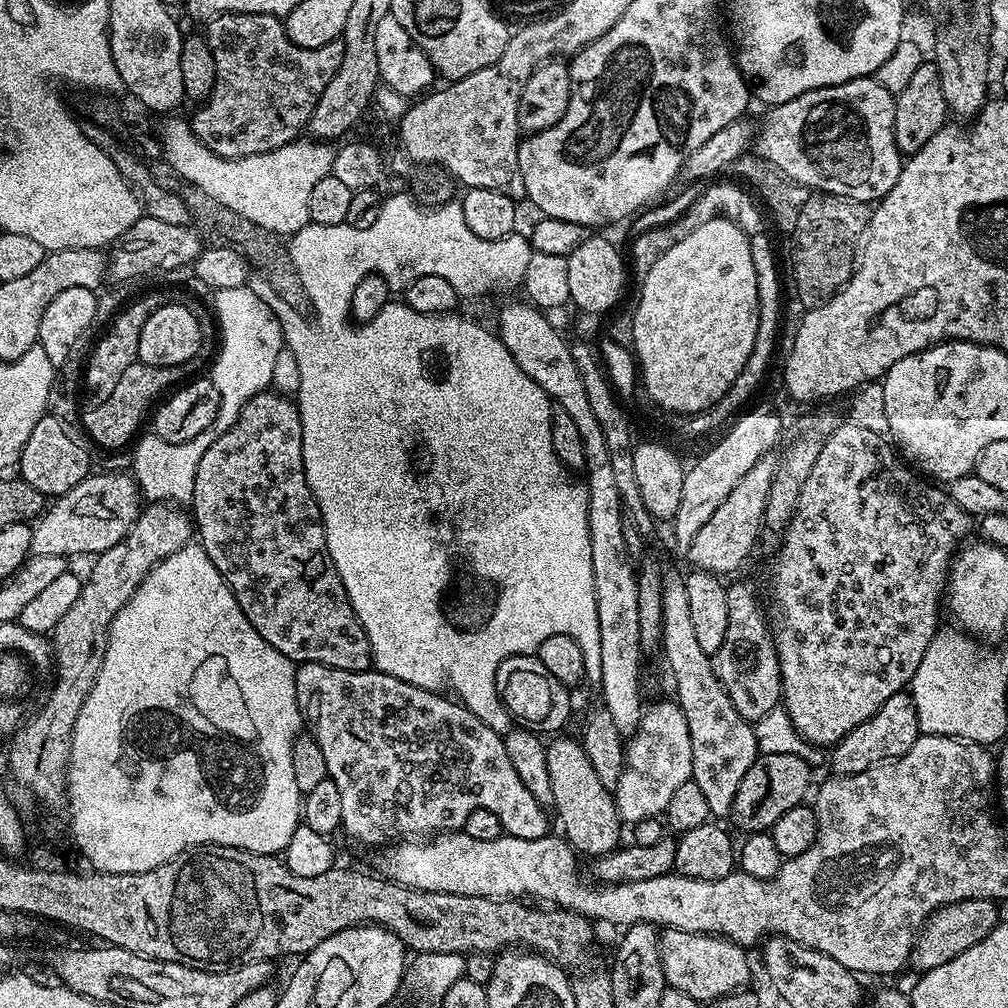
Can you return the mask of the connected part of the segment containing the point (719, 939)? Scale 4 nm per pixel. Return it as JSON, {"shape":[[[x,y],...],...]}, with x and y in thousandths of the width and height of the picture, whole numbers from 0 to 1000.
{"shape":[[[660,920],[654,926],[653,939],[660,977],[669,982],[678,982],[685,986],[685,990],[705,994],[743,979],[746,960],[738,945],[741,943],[718,929],[699,929],[692,925]]]}

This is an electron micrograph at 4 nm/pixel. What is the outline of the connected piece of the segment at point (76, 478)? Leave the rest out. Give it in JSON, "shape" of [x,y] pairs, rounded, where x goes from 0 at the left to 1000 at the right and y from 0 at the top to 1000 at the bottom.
{"shape":[[[46,411],[40,416],[38,423],[34,423],[30,435],[26,435],[26,442],[18,461],[19,475],[30,478],[30,482],[34,482],[34,486],[38,486],[46,494],[55,494],[73,486],[77,478],[89,471],[87,448],[79,438],[76,434],[65,431],[65,423],[62,423],[58,415]]]}

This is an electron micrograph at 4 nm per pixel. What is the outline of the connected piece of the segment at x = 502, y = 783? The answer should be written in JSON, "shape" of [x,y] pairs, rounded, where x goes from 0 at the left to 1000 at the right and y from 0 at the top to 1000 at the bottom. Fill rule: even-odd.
{"shape":[[[308,657],[295,662],[294,691],[296,692],[298,709],[305,725],[315,736],[315,741],[319,743],[319,752],[323,752],[325,772],[330,774],[332,780],[335,780],[336,791],[339,792],[339,825],[357,837],[385,839],[398,831],[421,831],[426,827],[439,827],[459,822],[462,812],[466,812],[466,808],[470,808],[470,804],[481,802],[482,804],[490,804],[490,808],[494,808],[501,826],[505,829],[529,833],[545,828],[544,810],[540,807],[543,806],[541,799],[535,798],[530,792],[530,788],[526,788],[526,784],[522,784],[522,780],[518,780],[518,772],[514,772],[514,764],[510,764],[510,759],[506,757],[506,748],[502,748],[499,729],[486,724],[486,720],[482,720],[482,716],[478,716],[478,712],[474,712],[459,698],[448,692],[443,694],[440,690],[443,689],[437,687],[424,687],[422,683],[415,681],[407,681],[403,677],[391,673],[387,667],[335,665],[331,661],[323,661],[315,657]]]}

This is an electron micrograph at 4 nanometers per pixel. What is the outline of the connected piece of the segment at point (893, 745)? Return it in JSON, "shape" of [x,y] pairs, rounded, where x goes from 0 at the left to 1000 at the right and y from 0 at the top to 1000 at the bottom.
{"shape":[[[900,686],[887,688],[875,696],[875,700],[855,720],[843,724],[839,732],[830,736],[823,746],[824,765],[831,770],[842,770],[843,768],[855,768],[855,764],[866,762],[869,758],[875,758],[878,754],[889,754],[914,729],[911,720],[911,708],[907,704],[907,696]]]}

